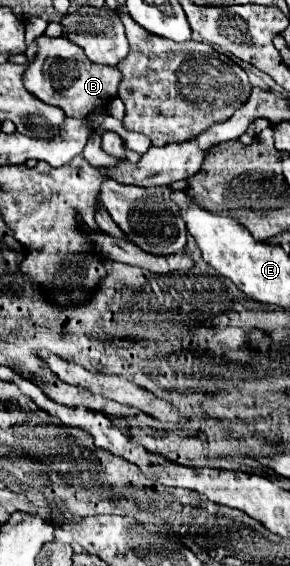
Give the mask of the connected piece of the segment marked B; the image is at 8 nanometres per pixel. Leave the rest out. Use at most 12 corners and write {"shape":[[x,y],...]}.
{"shape":[[64,36],[36,42],[24,86],[84,120],[108,108],[118,68]]}

